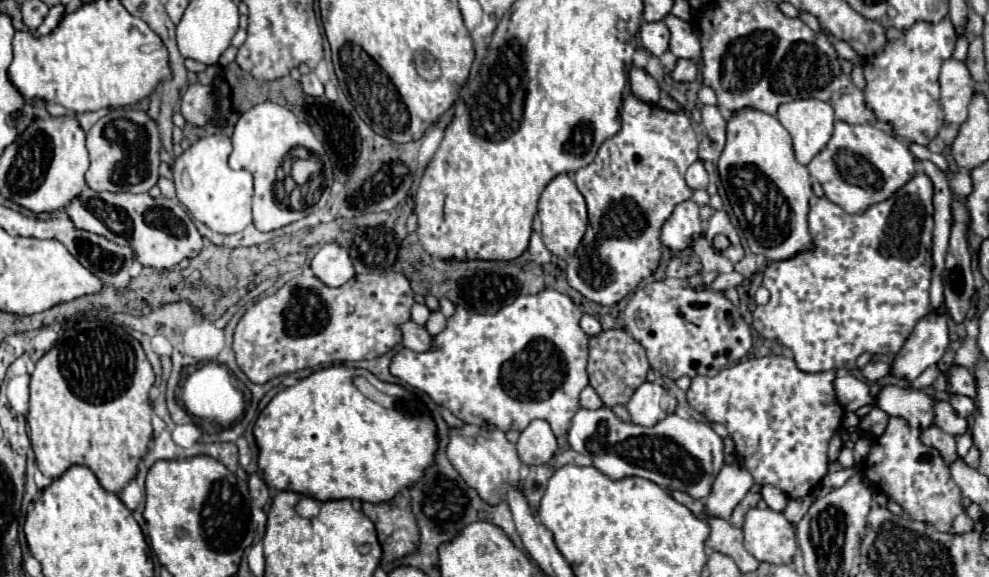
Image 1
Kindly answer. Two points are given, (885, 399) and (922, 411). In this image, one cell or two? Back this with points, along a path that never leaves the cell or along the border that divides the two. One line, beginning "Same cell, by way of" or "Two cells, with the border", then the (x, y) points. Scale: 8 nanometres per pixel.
Same cell, by way of (914, 411)

